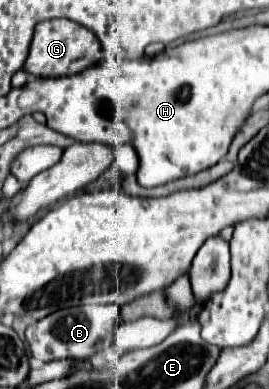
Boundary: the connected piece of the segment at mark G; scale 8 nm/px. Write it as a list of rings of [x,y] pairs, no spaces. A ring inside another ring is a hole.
[[[66,18],[40,22],[34,30],[34,38],[30,44],[28,60],[24,62],[24,70],[28,70],[34,76],[68,76],[100,62],[104,58],[104,50],[98,38],[90,30],[76,30],[76,28],[86,28],[86,26]]]

